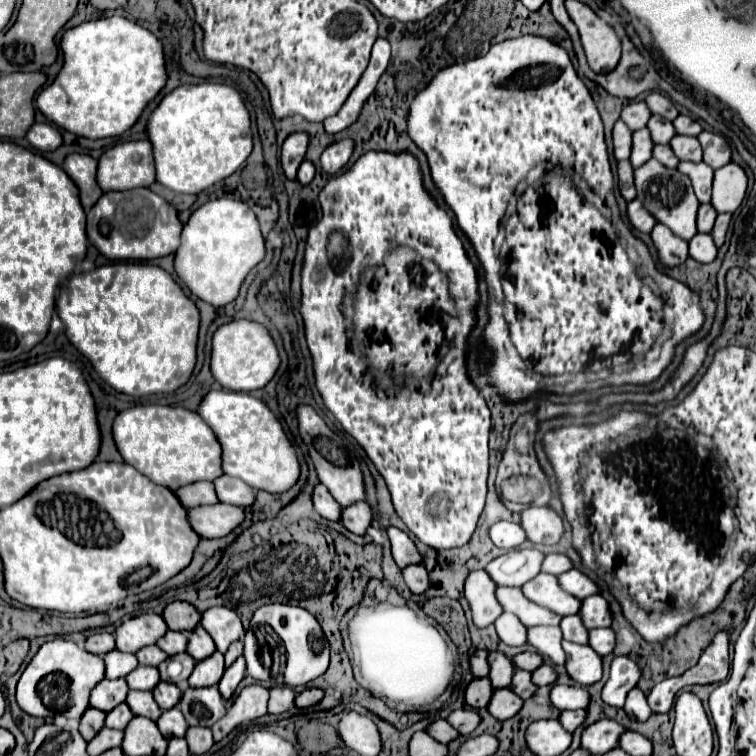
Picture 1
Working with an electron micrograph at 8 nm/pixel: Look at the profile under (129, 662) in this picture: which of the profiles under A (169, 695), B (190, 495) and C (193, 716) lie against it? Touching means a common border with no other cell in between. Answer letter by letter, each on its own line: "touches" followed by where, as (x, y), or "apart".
A: apart
B: apart
C: apart

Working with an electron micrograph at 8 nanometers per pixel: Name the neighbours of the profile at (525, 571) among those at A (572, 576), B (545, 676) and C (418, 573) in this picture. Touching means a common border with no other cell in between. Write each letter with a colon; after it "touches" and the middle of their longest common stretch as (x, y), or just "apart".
A: apart
B: apart
C: apart

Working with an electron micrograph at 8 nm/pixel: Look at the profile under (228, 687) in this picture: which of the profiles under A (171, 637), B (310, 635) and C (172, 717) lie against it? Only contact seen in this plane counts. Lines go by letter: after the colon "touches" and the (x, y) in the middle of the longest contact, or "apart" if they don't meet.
A: apart
B: touches (244, 663)
C: apart

